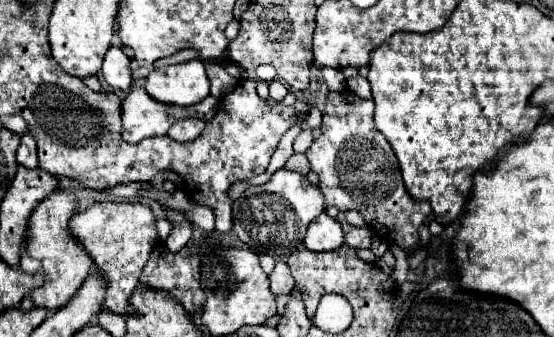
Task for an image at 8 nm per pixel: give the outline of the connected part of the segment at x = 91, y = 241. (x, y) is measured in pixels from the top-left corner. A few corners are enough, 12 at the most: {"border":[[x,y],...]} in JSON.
{"border":[[93,203],[69,231],[107,279],[101,309],[127,299],[159,239],[141,203]]}

